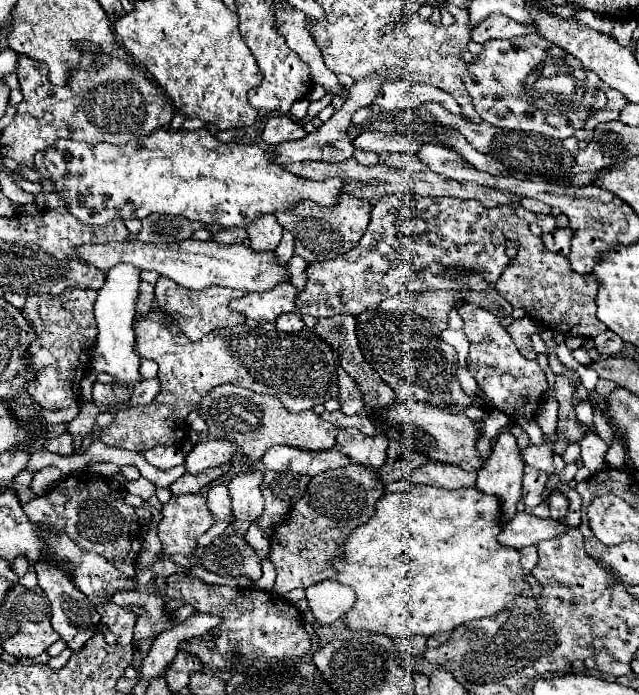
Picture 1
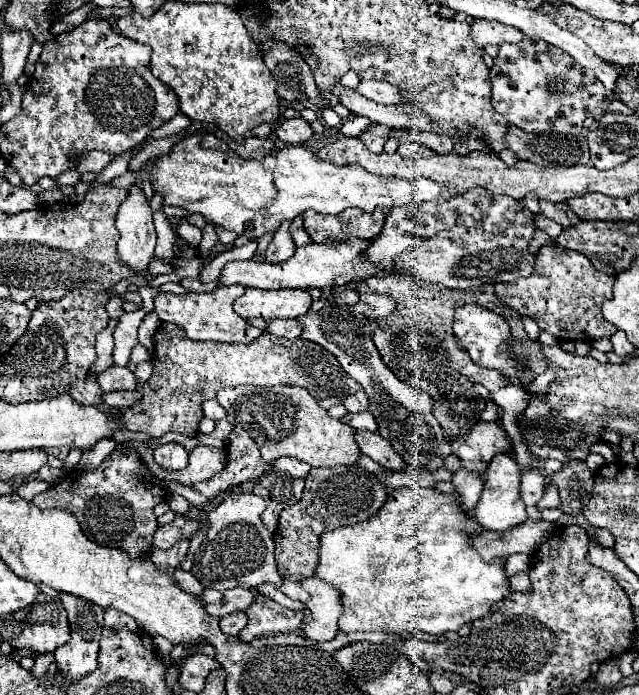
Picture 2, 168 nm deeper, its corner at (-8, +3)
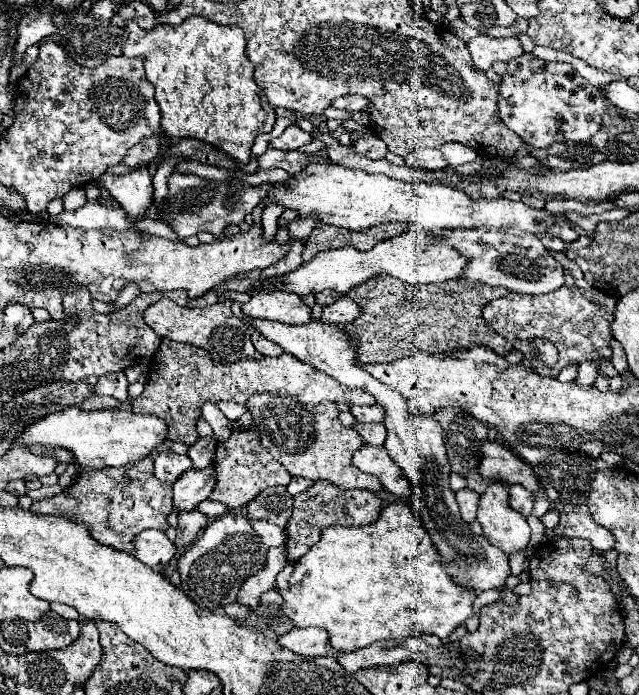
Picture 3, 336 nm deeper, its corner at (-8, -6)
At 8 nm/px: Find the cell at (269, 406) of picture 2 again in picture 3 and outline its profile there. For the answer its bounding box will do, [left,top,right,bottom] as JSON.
[246,395,382,495]

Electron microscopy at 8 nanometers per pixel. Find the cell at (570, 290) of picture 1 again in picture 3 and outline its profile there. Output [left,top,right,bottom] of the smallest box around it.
[482,271,612,377]

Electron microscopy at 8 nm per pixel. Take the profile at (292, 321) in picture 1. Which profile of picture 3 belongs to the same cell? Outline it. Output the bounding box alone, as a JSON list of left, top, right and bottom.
[252,333,284,357]

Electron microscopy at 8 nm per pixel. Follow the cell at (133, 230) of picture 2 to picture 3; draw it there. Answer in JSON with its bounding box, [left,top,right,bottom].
[98,163,154,221]

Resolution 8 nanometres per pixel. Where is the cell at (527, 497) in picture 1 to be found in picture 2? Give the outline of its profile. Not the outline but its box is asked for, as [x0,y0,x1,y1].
[520,468,544,504]

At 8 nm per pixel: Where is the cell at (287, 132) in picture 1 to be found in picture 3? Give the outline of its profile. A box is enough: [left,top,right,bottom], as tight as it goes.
[270,125,312,151]

